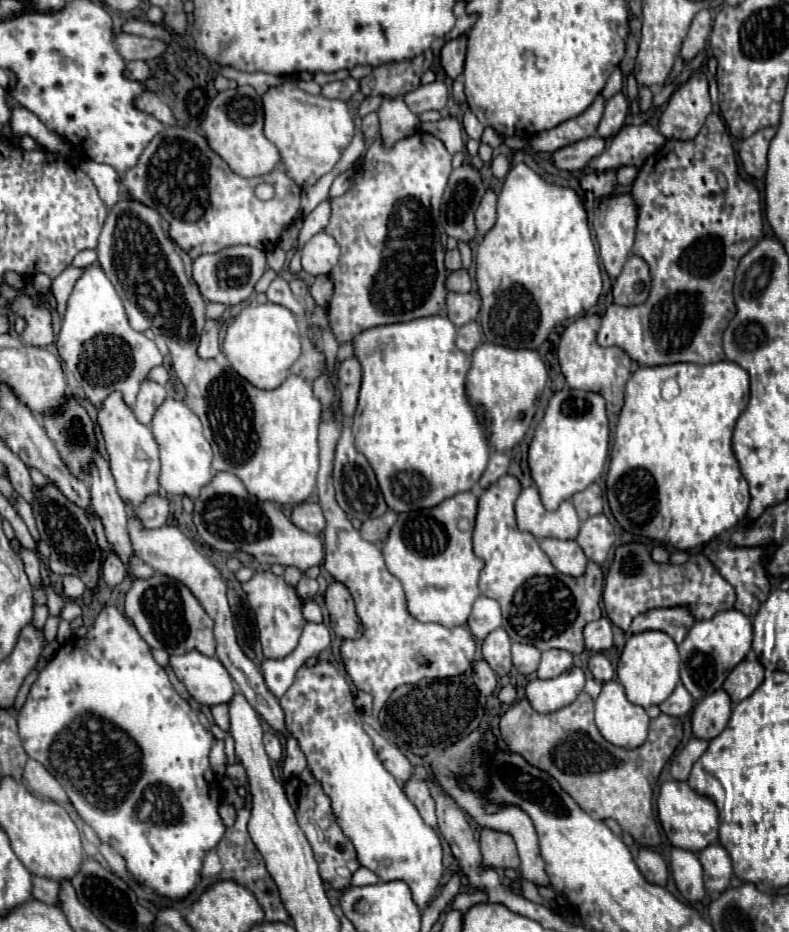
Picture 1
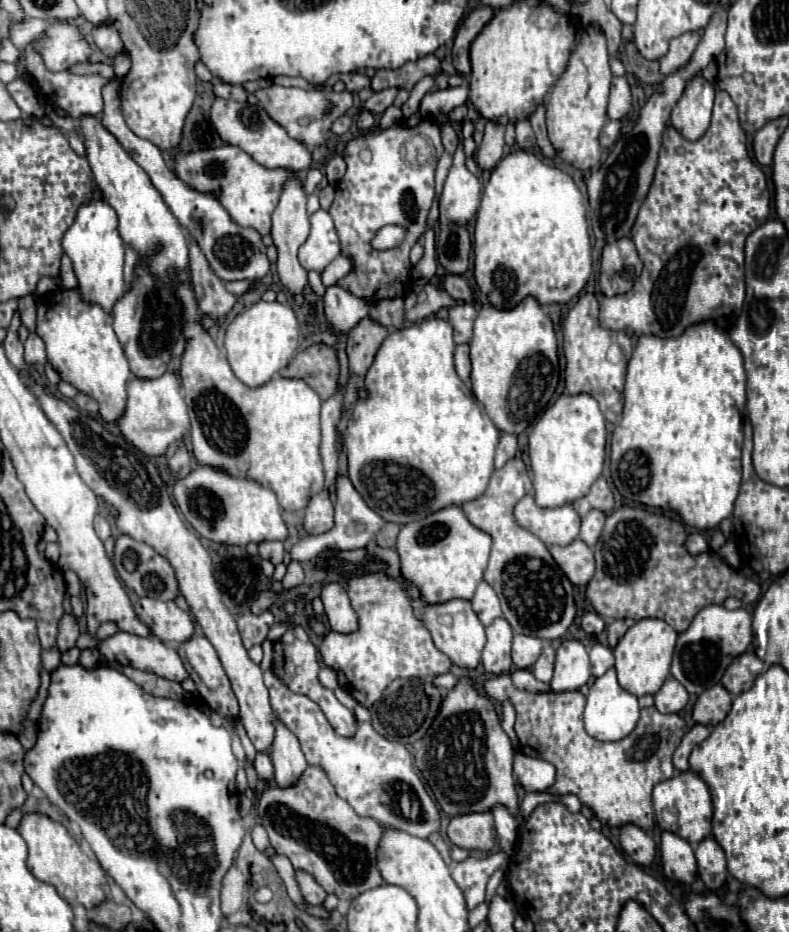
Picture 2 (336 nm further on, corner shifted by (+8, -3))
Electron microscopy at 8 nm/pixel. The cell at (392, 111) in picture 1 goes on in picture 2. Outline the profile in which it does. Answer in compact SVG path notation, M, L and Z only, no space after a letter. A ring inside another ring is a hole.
M385 88L385 90L379 90L375 92L367 102L365 102L365 108L373 114L383 114L395 100L399 88Z

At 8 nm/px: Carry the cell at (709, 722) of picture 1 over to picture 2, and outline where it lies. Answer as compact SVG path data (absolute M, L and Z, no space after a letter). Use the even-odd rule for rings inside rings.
M721 684L711 686L709 690L705 690L705 694L697 698L693 708L693 718L703 726L713 728L719 722L723 722L723 718L729 714L731 702L733 702L733 696Z

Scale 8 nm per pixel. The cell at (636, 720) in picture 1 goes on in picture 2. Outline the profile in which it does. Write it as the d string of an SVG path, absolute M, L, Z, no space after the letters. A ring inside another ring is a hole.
M607 670L603 676L599 676L587 696L587 706L585 706L585 730L603 742L615 742L631 734L639 720L639 704L637 696L627 692L625 688L619 686L615 670Z

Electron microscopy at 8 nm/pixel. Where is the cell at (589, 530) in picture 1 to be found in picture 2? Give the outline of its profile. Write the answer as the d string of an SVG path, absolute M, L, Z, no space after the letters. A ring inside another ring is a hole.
M591 510L583 522L581 522L581 532L579 532L579 538L587 544L587 546L593 546L599 536L601 536L601 530L603 530L603 524L605 524L605 514L601 510Z

